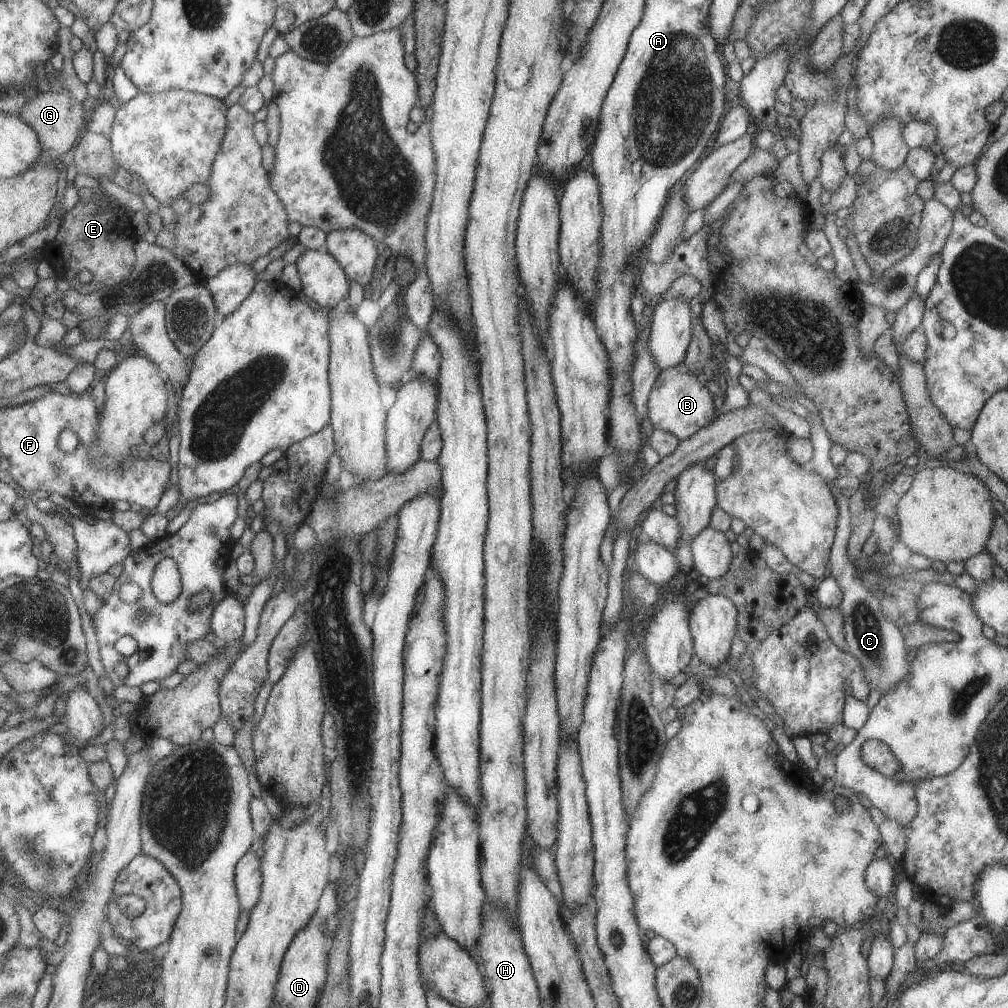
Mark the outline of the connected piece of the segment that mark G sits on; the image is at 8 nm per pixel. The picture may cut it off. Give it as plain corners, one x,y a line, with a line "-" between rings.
50,90
48,93
37,93
18,110
18,117
27,126
33,129
37,135
38,143
43,151
60,155
67,151
75,138
79,136
79,130
83,128
83,108
81,103
65,92

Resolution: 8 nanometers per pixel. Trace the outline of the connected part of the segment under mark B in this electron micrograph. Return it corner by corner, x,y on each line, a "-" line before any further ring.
676,364
658,372
657,380
653,383
646,402
648,406
647,418
649,418
653,429
669,432
678,439
689,438
717,416
717,412
713,415
715,408
712,395
707,391
705,385
699,383
695,373
689,371
688,365

